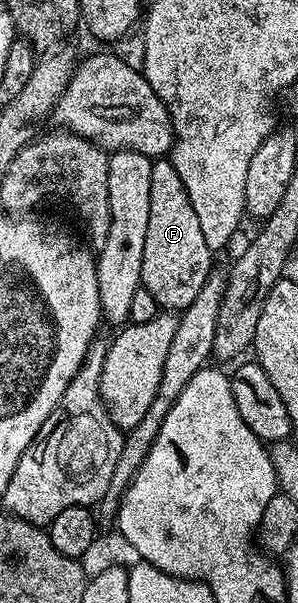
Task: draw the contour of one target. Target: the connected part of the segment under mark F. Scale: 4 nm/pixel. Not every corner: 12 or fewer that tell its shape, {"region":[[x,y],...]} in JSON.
{"region":[[170,160],[152,164],[142,288],[189,308],[212,246]]}

